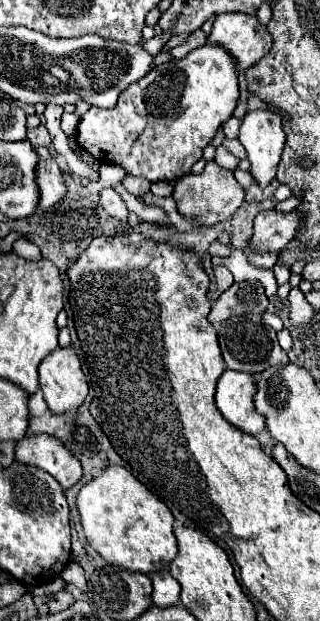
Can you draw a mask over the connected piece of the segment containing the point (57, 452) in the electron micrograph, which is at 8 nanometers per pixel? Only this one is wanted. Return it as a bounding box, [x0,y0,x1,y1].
[16,435,82,489]

